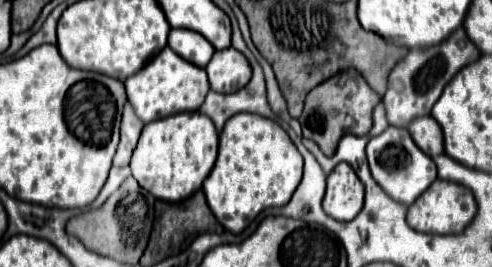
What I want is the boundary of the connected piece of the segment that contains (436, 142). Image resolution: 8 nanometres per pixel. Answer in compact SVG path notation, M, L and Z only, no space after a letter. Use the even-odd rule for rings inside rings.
M421 116L413 120L413 124L409 126L409 134L427 156L443 154L443 132L431 116Z

